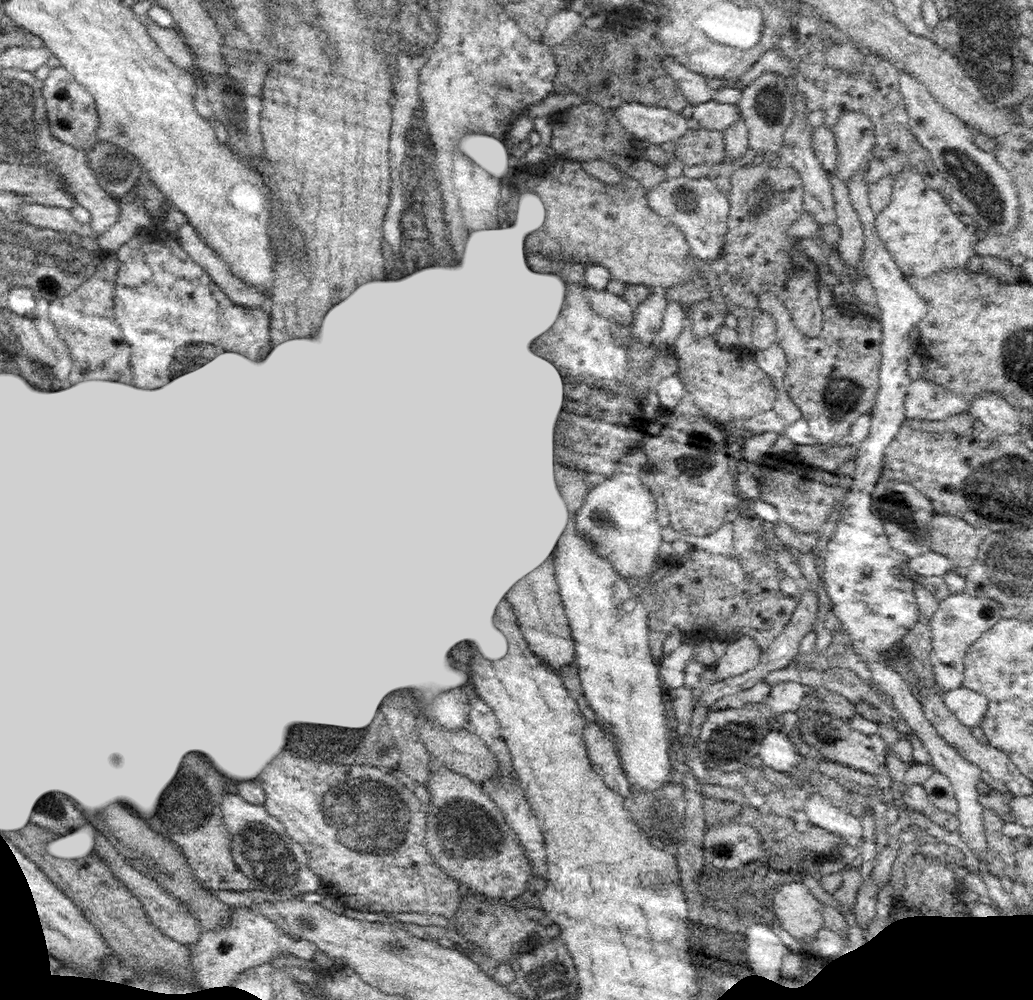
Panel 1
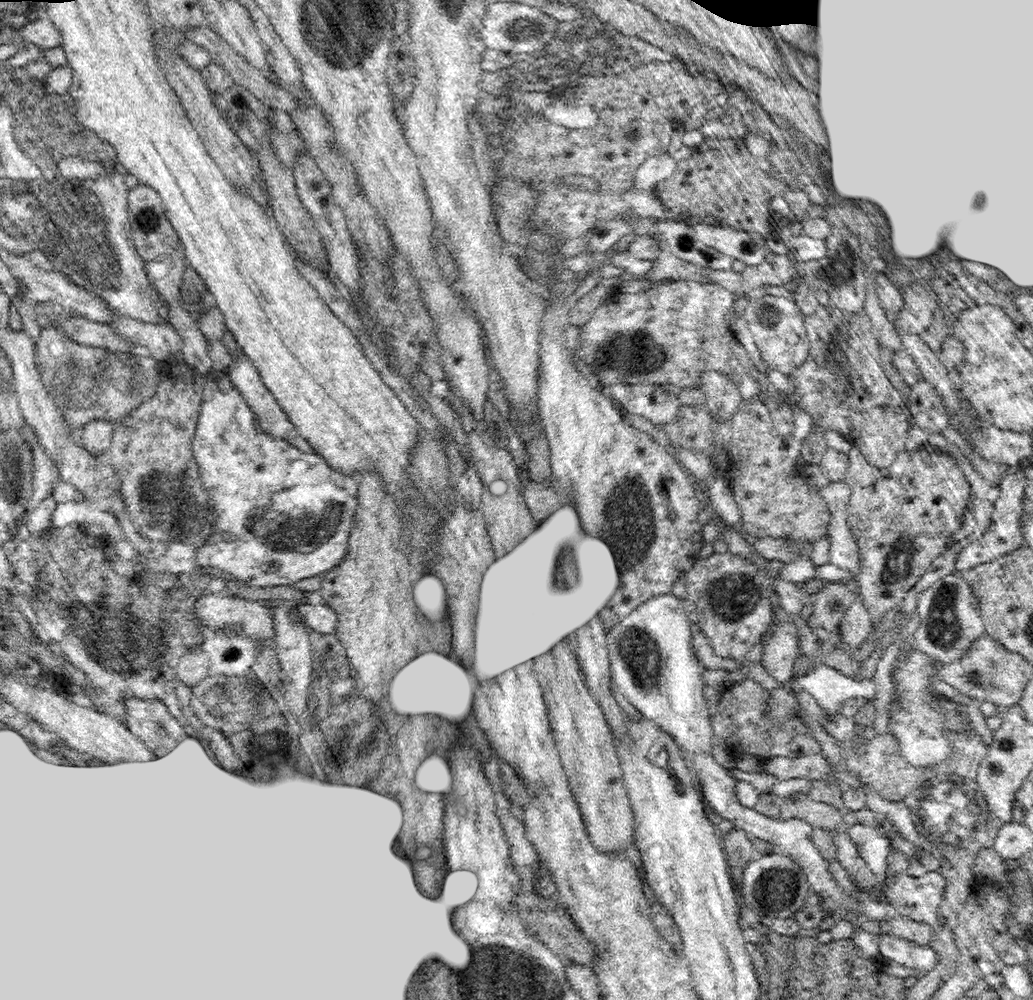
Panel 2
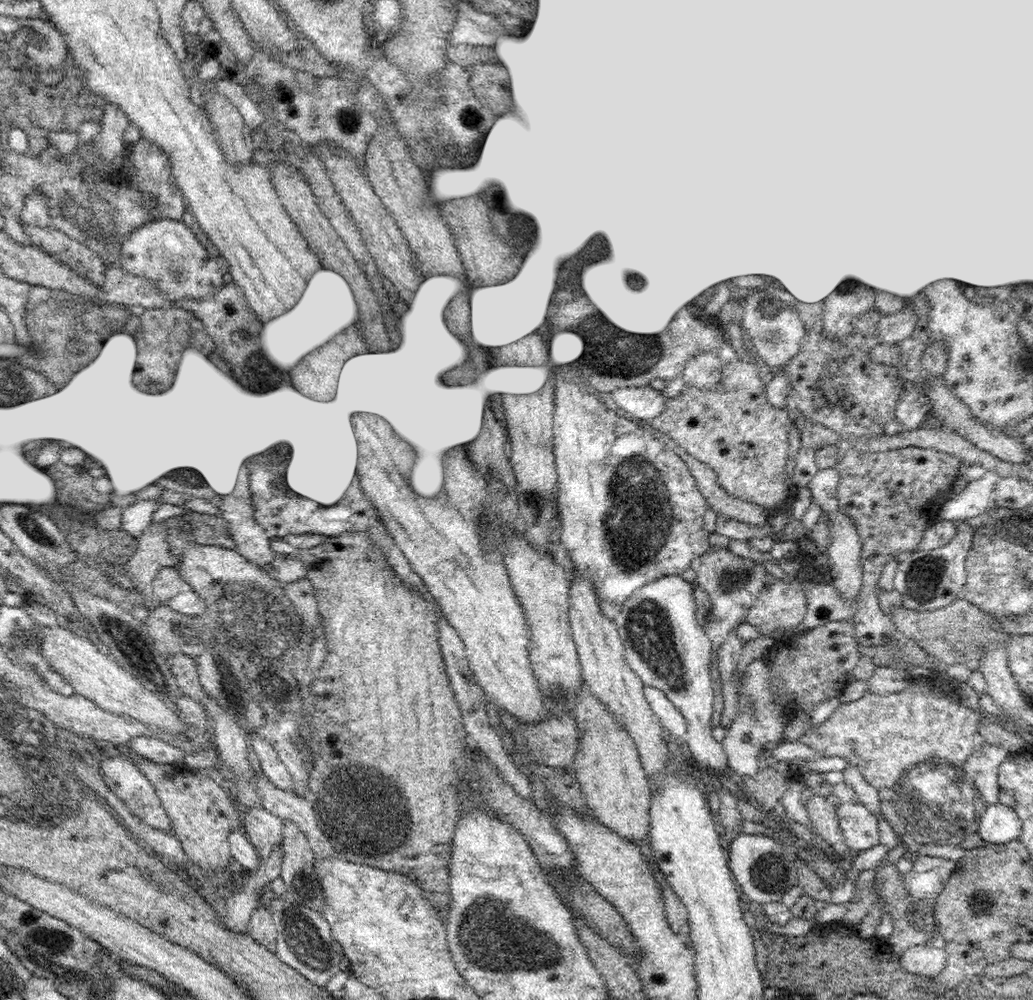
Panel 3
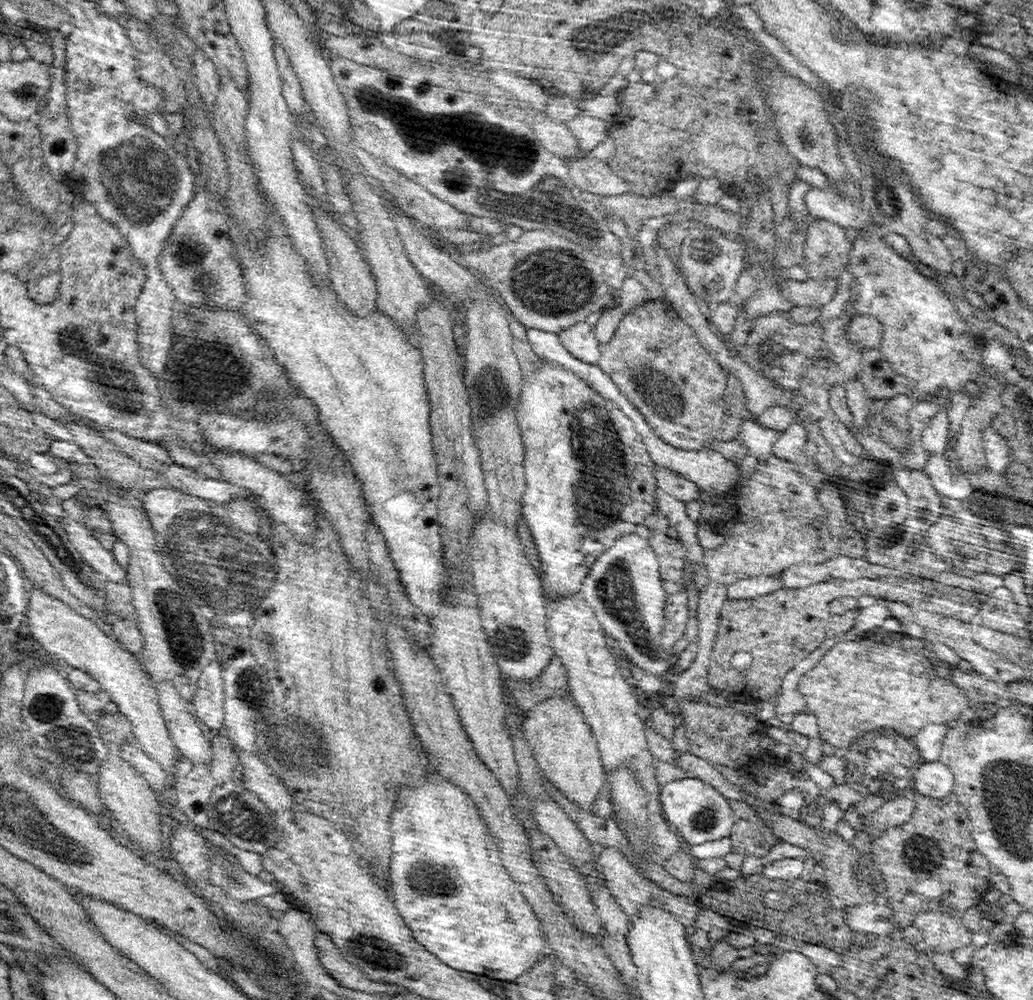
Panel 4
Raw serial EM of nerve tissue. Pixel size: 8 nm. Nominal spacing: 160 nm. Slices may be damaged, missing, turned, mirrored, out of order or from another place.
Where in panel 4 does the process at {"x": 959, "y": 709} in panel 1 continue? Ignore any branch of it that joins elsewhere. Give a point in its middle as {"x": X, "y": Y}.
{"x": 935, "y": 780}

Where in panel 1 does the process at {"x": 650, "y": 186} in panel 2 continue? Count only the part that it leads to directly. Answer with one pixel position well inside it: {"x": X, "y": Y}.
{"x": 566, "y": 24}

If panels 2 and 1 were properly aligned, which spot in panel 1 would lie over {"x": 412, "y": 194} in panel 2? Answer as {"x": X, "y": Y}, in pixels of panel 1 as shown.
{"x": 337, "y": 56}

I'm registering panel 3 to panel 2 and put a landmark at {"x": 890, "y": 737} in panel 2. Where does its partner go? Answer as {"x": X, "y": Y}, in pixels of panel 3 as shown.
{"x": 878, "y": 712}

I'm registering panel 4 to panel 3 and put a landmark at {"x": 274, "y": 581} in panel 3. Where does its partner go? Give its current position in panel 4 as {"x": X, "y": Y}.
{"x": 224, "y": 518}

